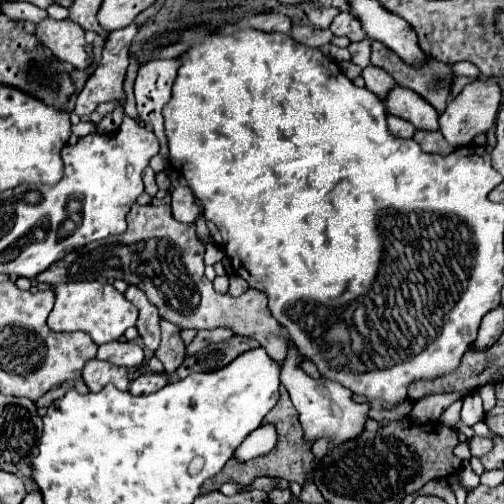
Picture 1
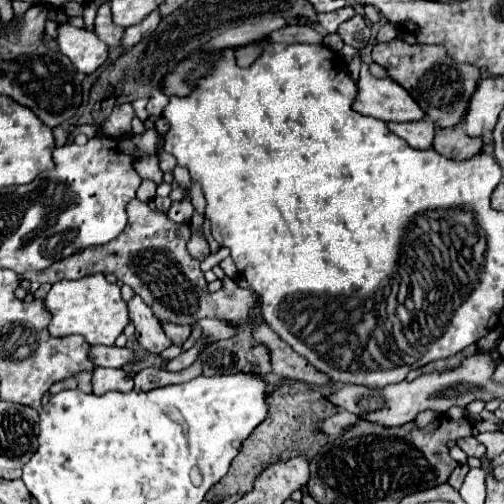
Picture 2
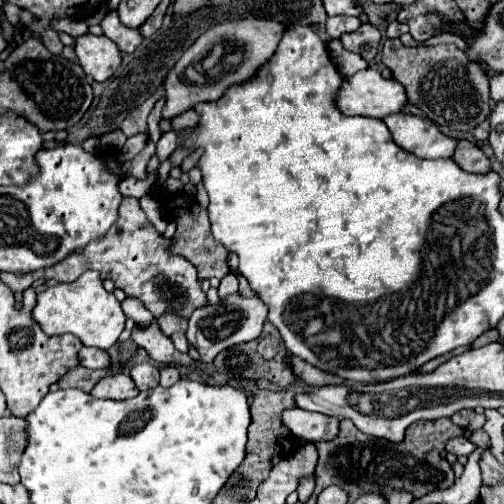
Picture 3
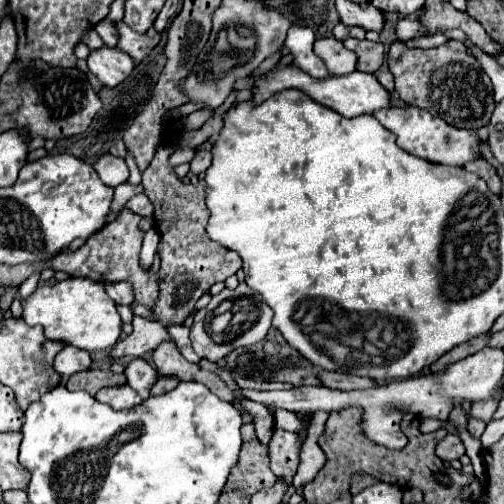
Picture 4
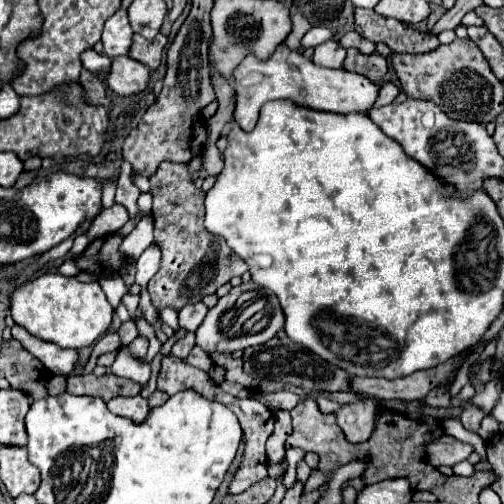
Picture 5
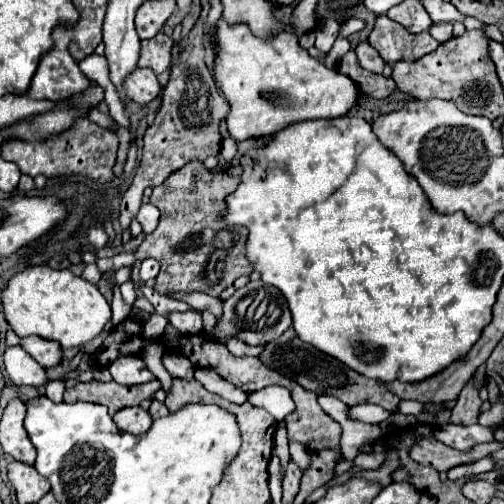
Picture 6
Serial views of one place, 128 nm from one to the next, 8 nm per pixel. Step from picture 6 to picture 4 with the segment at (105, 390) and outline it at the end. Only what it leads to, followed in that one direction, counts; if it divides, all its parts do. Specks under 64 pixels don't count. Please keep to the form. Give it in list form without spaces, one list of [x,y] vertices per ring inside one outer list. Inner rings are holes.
[[[86,370],[86,372],[78,372],[78,374],[70,376],[70,380],[66,382],[66,388],[68,390],[84,390],[94,396],[100,388],[120,386],[120,384],[126,384],[124,374],[114,374],[110,370]]]

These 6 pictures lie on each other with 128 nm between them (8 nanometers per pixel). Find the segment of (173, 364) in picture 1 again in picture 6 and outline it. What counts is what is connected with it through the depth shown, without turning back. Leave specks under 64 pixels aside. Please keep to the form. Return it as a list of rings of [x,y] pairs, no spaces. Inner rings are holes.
[[[190,162],[152,190],[150,204],[154,204],[162,216],[158,228],[138,246],[138,254],[160,260],[162,268],[154,290],[162,296],[194,290],[220,296],[220,292],[232,286],[238,276],[252,274],[254,268],[252,262],[246,260],[244,248],[248,230],[222,224],[224,200],[238,188],[238,184],[240,178],[228,176],[226,172],[210,172],[202,162]]]

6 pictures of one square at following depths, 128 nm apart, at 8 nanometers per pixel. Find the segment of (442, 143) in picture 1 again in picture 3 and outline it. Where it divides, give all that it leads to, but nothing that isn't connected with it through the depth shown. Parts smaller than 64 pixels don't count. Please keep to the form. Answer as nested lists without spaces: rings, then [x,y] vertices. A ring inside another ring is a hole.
[[[458,140],[458,148],[456,148],[456,154],[454,154],[452,160],[462,170],[472,172],[472,174],[488,174],[492,170],[484,152],[468,140]]]

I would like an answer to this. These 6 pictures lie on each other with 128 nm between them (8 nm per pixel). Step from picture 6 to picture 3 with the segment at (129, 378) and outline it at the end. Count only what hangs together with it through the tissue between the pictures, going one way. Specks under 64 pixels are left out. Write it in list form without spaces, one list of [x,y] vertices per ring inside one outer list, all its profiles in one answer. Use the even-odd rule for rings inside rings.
[[[136,364],[130,370],[130,376],[138,390],[150,390],[158,386],[158,370],[154,364]]]

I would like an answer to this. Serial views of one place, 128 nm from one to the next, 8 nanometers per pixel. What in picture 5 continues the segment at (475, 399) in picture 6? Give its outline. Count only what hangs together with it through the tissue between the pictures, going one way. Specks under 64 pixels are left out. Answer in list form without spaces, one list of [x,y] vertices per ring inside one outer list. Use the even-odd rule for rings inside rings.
[[[468,400],[468,402],[462,406],[460,422],[462,422],[462,426],[464,426],[466,430],[476,432],[476,430],[480,428],[480,422],[482,422],[484,416],[486,416],[486,414],[484,414],[476,404],[472,404],[472,400]]]

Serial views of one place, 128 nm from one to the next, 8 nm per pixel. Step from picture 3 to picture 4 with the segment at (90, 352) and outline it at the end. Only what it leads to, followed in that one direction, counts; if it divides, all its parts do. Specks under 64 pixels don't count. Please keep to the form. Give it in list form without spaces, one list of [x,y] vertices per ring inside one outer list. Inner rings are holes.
[[[64,346],[54,358],[54,366],[56,366],[56,372],[60,372],[62,382],[66,382],[68,376],[72,376],[80,370],[88,370],[90,364],[92,364],[90,354],[86,350],[74,348],[74,346]]]

